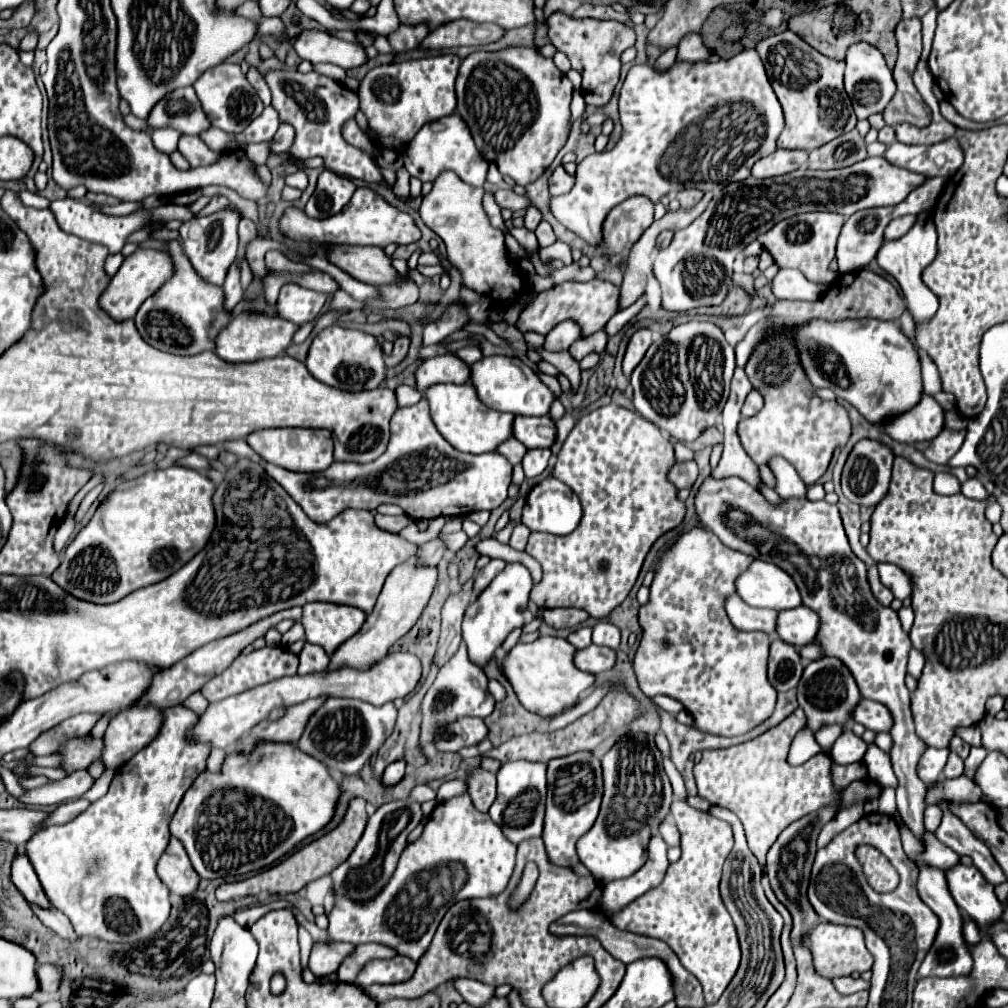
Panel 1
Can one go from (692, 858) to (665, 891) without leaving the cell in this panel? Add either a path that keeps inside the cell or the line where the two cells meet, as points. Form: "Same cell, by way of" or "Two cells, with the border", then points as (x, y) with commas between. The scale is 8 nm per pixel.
Same cell, by way of (684, 879)

